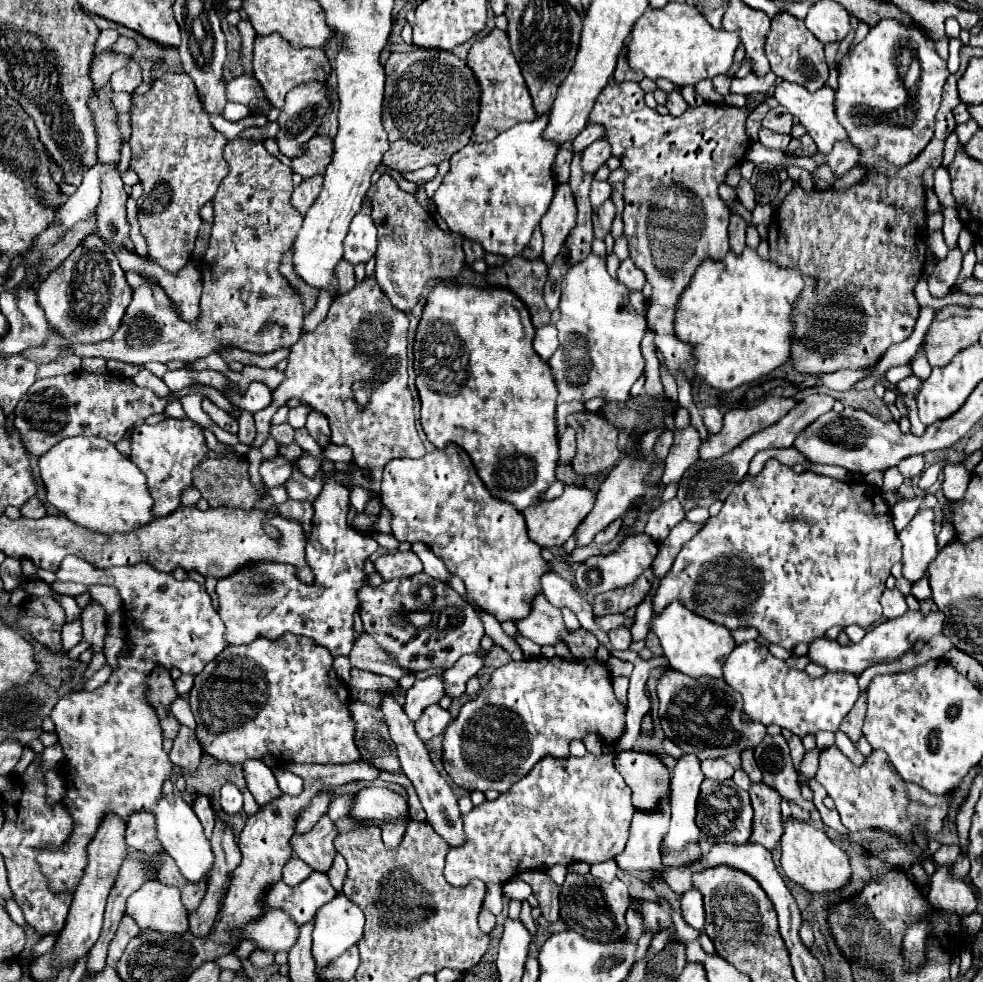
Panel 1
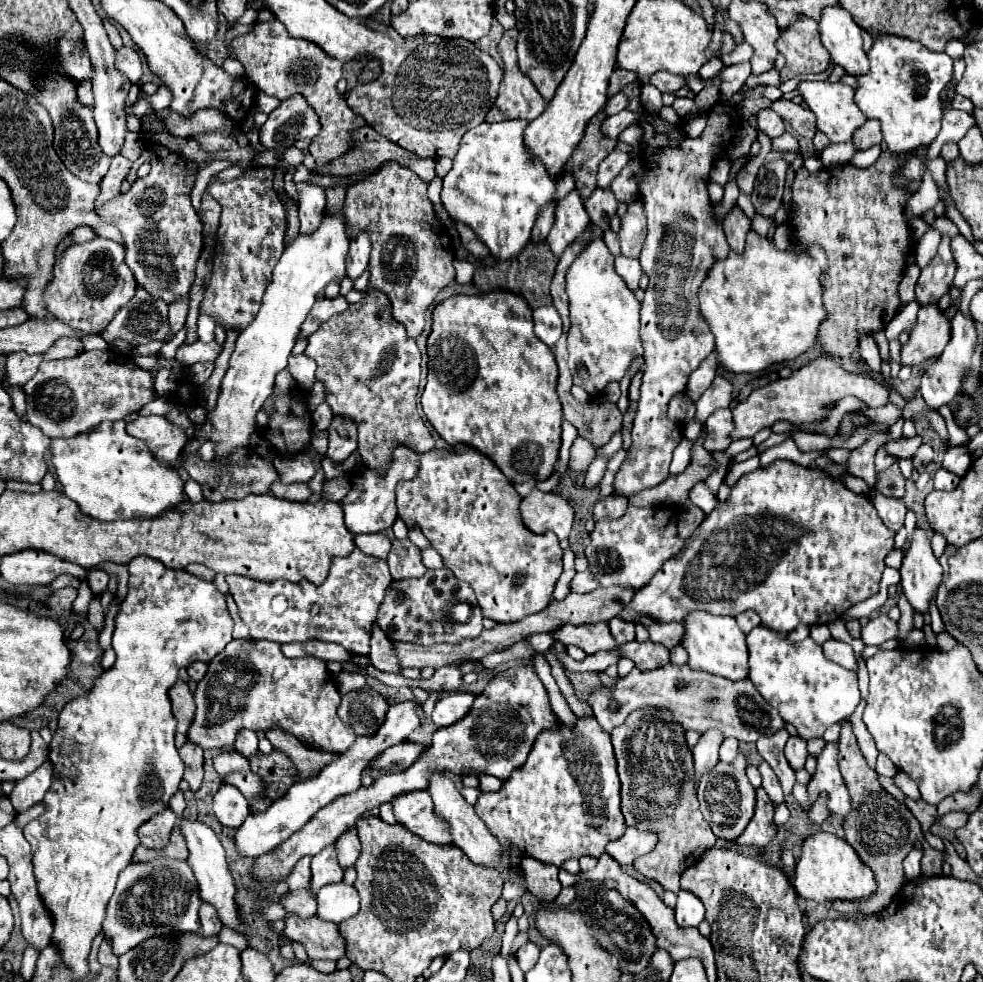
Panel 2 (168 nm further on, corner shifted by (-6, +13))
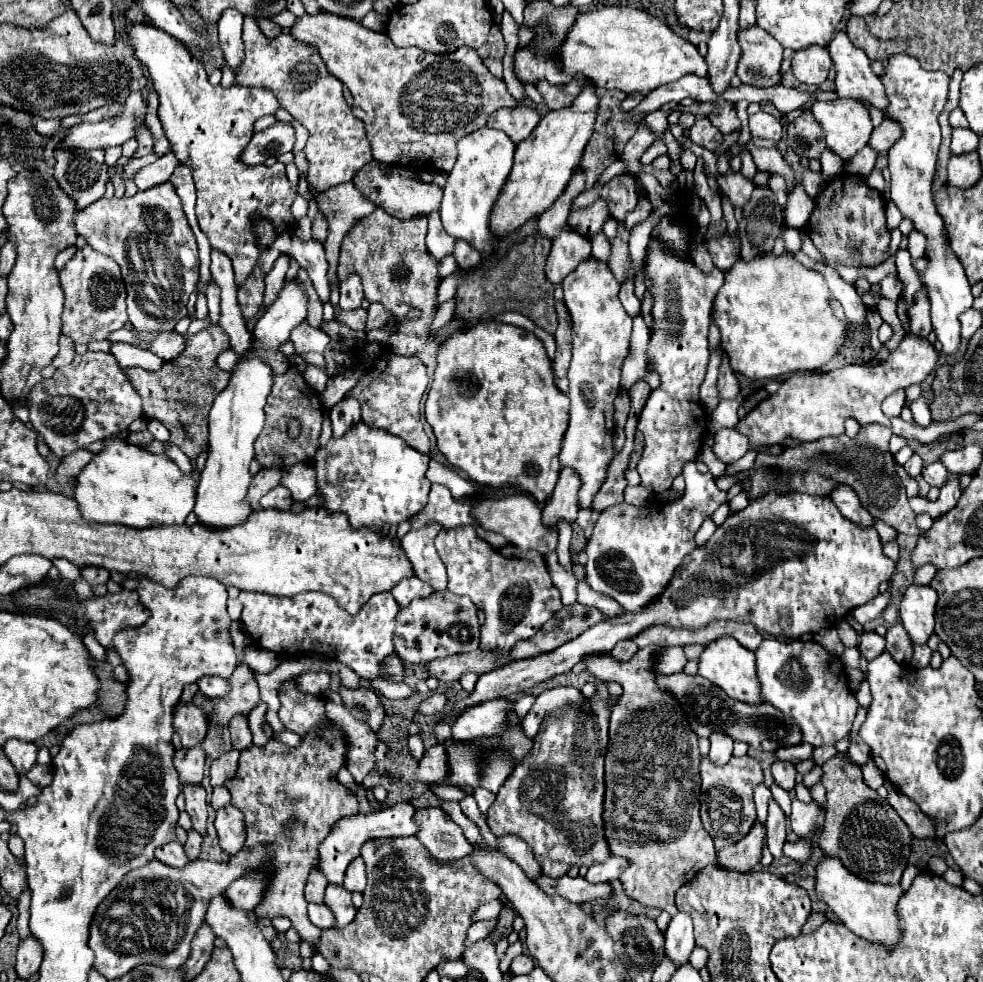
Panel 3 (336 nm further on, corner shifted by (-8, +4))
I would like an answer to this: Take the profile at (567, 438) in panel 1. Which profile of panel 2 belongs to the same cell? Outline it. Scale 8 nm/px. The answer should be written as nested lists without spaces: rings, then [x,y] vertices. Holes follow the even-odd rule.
[[[578,439],[580,443],[574,443],[570,449],[570,469],[572,469],[572,479],[580,473],[586,471],[588,465],[594,461],[596,457],[596,449],[592,445],[588,445],[584,439]]]

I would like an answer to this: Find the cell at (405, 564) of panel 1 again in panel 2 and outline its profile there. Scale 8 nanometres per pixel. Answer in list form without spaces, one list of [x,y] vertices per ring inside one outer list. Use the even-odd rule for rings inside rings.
[[[408,539],[392,541],[388,565],[394,579],[412,579],[426,573],[426,567],[422,563],[422,551]]]

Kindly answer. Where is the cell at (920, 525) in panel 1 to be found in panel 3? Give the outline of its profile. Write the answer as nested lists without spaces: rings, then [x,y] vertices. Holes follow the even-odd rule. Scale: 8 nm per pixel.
[[[910,586],[900,604],[900,620],[914,646],[926,644],[934,632],[938,594],[930,586]]]

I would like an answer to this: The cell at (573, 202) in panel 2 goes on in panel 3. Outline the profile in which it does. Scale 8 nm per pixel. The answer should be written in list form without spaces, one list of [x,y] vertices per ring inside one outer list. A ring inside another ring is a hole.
[[[568,226],[562,230],[558,238],[552,242],[552,250],[546,262],[548,280],[558,286],[576,266],[590,258],[590,242],[588,238],[576,234]]]

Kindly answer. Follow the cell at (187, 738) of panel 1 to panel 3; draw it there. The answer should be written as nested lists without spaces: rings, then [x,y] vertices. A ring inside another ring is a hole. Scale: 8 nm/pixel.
[[[184,786],[182,794],[186,798],[186,812],[192,818],[194,830],[206,836],[206,792],[202,786]]]

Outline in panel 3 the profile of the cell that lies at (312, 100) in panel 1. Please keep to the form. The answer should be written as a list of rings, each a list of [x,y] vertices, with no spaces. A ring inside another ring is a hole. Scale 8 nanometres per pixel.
[[[276,122],[274,126],[256,132],[248,146],[244,148],[244,154],[240,154],[240,160],[246,166],[258,166],[264,164],[266,158],[276,158],[280,154],[292,152],[294,148],[294,128],[286,122]]]

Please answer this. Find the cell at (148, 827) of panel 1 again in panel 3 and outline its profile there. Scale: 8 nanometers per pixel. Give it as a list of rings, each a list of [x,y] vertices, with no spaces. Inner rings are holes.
[[[178,842],[160,846],[160,850],[156,850],[156,858],[168,866],[174,866],[174,868],[184,868],[190,862],[184,854],[184,848]]]

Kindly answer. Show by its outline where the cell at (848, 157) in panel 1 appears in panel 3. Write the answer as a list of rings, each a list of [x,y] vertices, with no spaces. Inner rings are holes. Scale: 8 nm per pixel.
[[[884,118],[884,122],[878,128],[874,128],[872,138],[870,138],[870,146],[878,154],[888,154],[888,150],[900,138],[900,134],[902,134],[902,126],[898,122],[892,122],[892,118]]]

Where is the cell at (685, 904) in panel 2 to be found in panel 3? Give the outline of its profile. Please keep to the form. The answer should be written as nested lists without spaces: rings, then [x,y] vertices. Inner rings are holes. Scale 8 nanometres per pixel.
[[[678,912],[672,920],[668,930],[664,932],[666,944],[664,954],[666,958],[676,966],[688,964],[688,958],[694,950],[694,930],[692,930],[692,918],[686,912]]]

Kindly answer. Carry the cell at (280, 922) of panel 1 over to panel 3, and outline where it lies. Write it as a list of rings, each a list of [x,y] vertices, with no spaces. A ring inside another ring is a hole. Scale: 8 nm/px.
[[[308,904],[308,918],[310,918],[312,924],[318,926],[320,930],[330,930],[330,928],[334,928],[332,912],[330,912],[328,906],[324,906],[324,904]]]

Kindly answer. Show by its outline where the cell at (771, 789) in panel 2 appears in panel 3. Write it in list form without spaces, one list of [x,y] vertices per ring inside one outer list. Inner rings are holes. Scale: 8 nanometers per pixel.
[[[772,800],[768,808],[768,820],[766,820],[766,846],[776,860],[782,858],[784,840],[786,840],[786,816]]]

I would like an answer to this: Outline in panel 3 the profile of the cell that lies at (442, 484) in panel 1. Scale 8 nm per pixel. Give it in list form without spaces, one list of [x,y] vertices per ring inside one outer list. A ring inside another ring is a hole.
[[[478,524],[440,530],[436,536],[436,550],[448,568],[448,590],[454,594],[468,594],[486,614],[480,626],[480,650],[492,652],[500,668],[512,662],[510,652],[516,642],[532,638],[562,608],[562,602],[540,552],[522,552],[512,544],[496,550],[476,536],[476,528]]]

